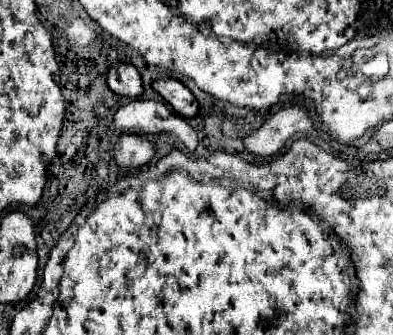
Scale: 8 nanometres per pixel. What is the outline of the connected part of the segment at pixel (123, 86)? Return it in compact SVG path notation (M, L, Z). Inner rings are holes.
M119 64L111 66L107 74L109 88L119 94L119 96L129 96L129 98L139 98L143 94L143 82L135 66L131 64Z

